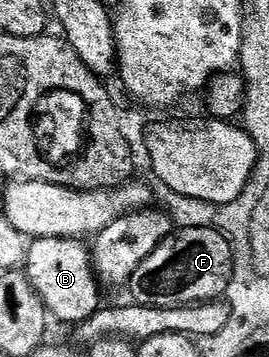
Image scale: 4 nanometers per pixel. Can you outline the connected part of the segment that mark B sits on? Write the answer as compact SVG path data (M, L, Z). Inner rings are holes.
M39 239L26 251L25 273L48 313L68 326L89 318L101 306L100 285L94 272L90 249L80 239Z

